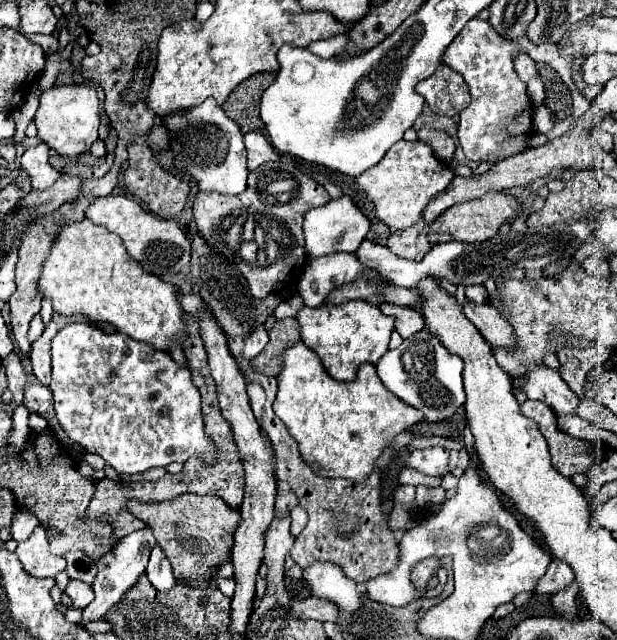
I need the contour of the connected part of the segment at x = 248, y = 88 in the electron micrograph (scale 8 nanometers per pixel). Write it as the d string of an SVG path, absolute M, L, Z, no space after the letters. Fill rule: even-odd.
M275 72L255 74L247 80L243 80L225 100L223 110L225 114L239 124L243 134L251 132L251 118L259 118L259 102L265 88L275 80Z

